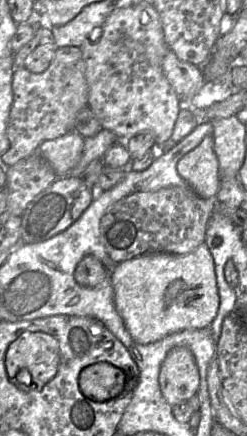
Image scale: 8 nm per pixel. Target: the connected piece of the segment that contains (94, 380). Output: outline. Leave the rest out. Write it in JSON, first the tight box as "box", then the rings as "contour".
{"box":[79,362,125,401],"contour":[[[98,362],[83,369],[79,376],[81,392],[96,401],[116,397],[124,388],[125,372],[108,363]]]}

